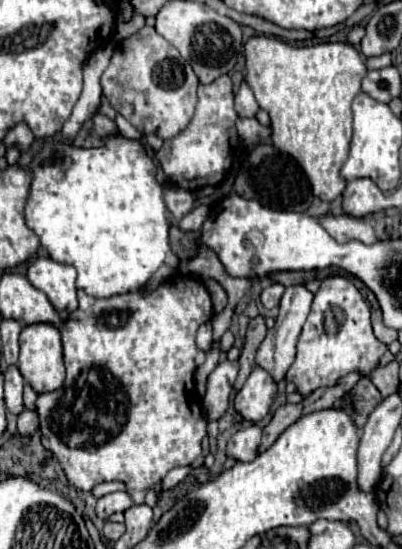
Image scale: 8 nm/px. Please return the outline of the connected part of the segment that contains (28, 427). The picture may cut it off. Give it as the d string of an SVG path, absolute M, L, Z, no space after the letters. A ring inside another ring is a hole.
M24 410L18 416L18 434L30 438L30 434L34 434L36 430L38 430L38 414L32 410Z

